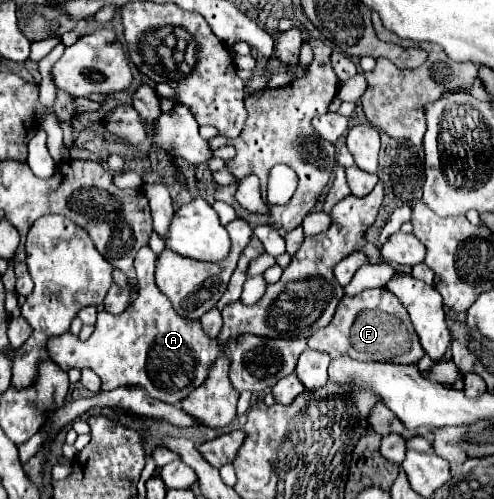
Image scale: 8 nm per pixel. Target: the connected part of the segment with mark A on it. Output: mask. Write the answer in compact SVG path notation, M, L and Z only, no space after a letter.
M147 246L137 252L135 270L141 290L125 314L115 316L101 312L101 320L97 320L95 332L87 342L81 342L71 332L50 338L48 354L61 370L91 368L101 378L103 390L141 386L149 396L161 402L179 404L197 386L201 386L201 382L205 382L209 366L219 354L219 344L203 332L201 322L181 318L165 294L157 290L155 260L157 254Z

